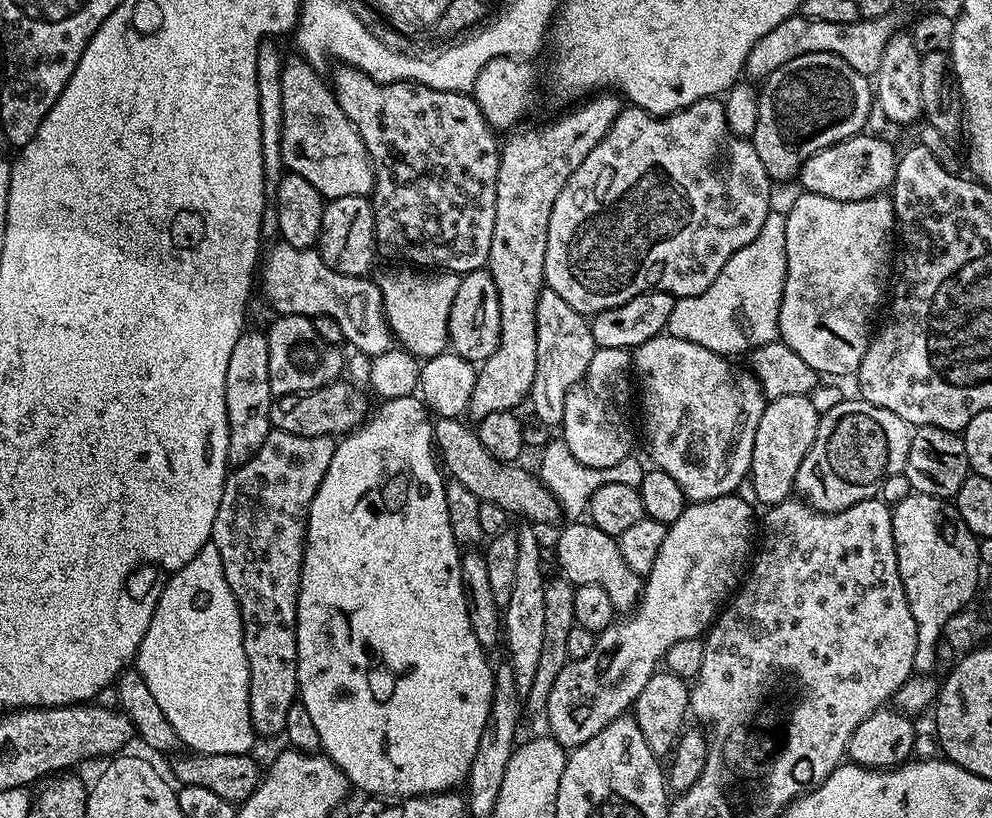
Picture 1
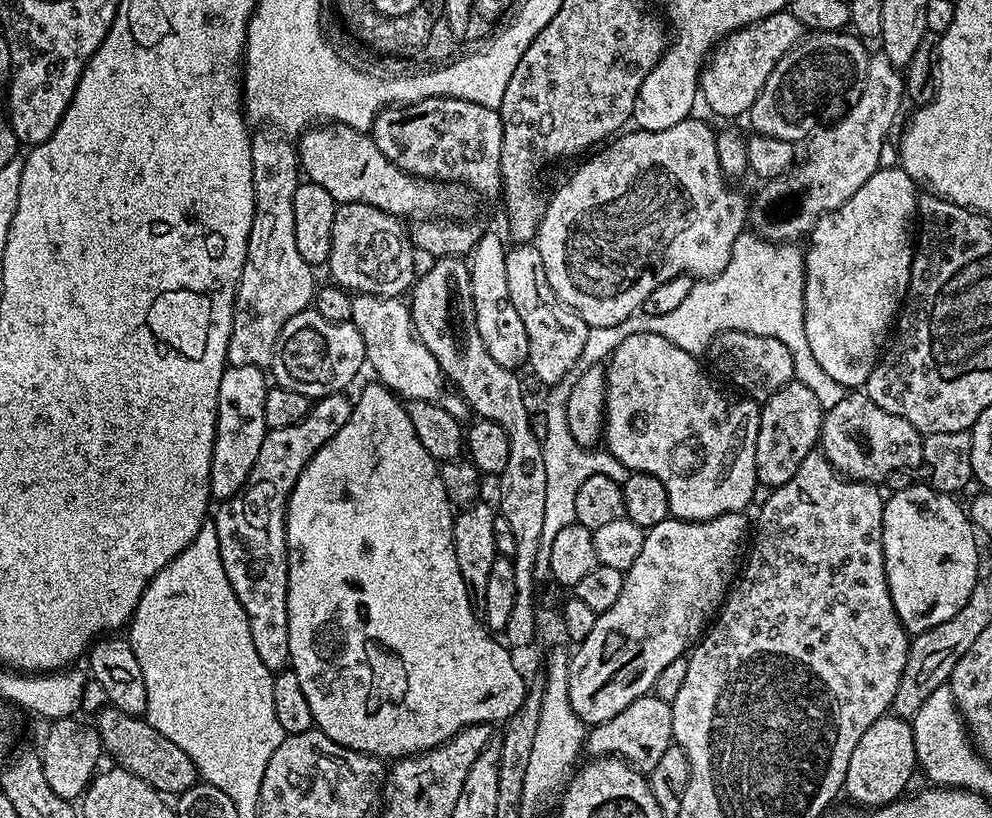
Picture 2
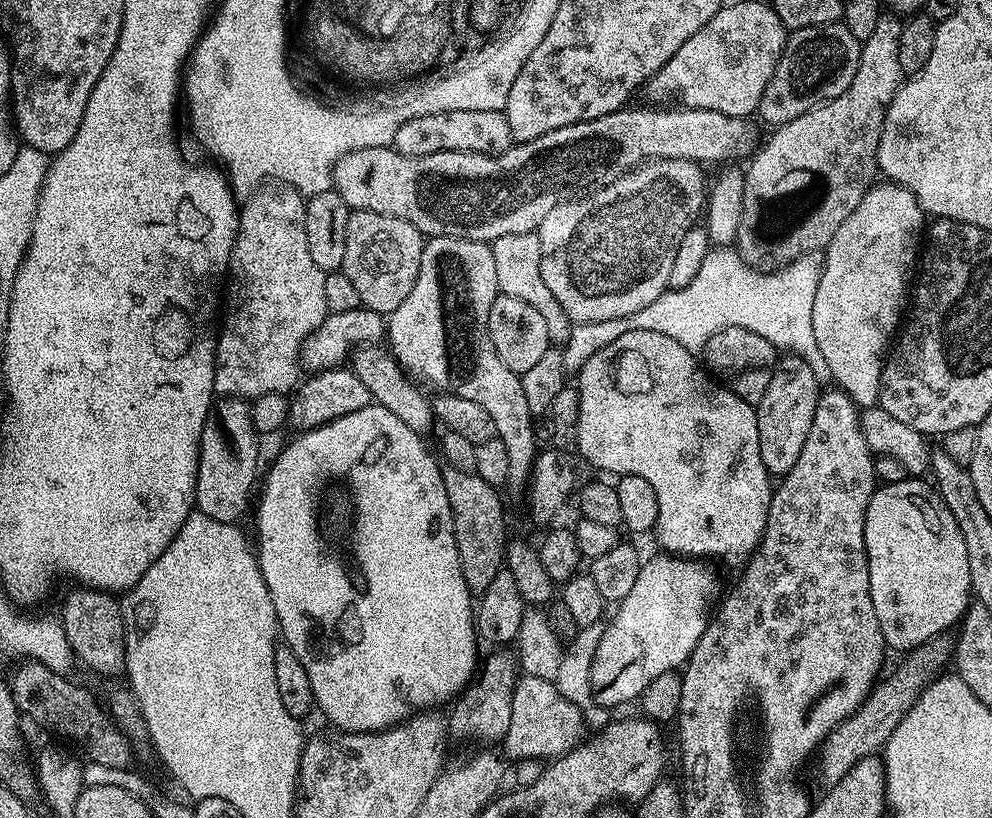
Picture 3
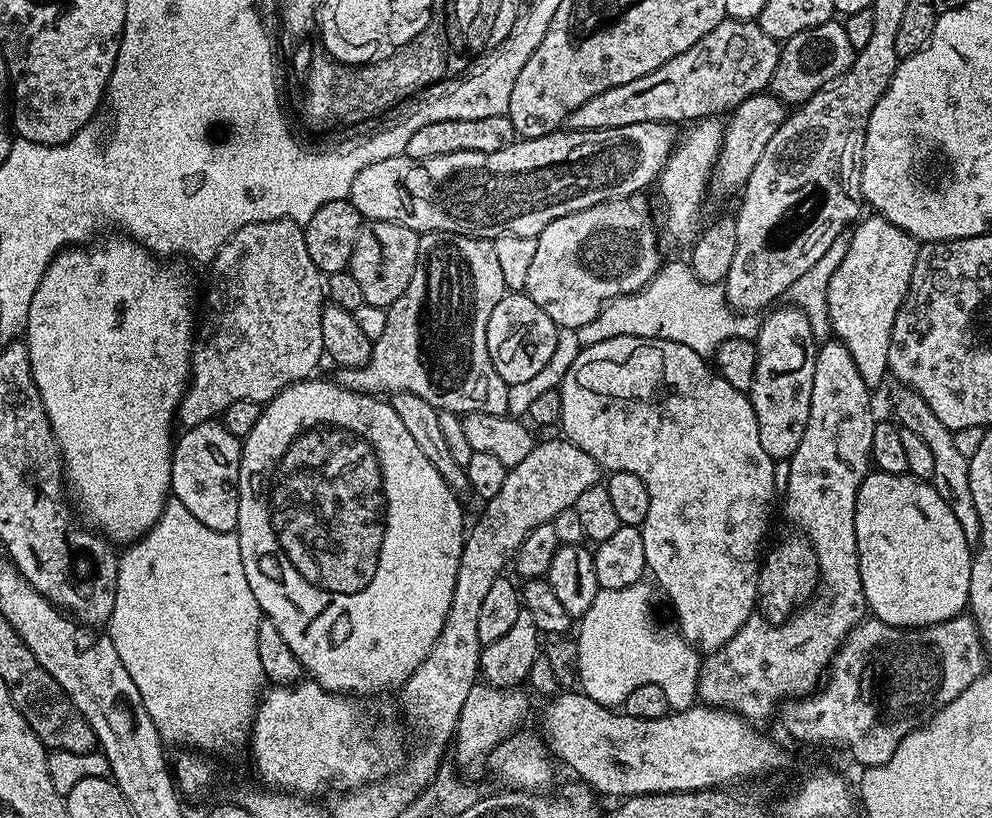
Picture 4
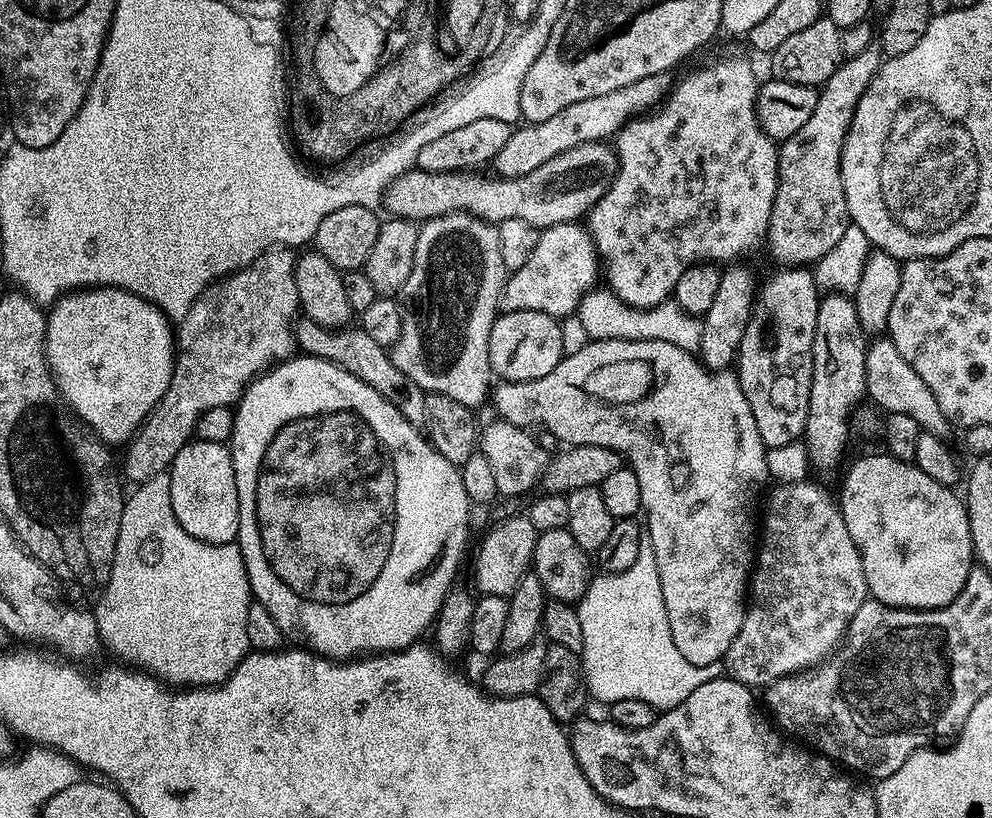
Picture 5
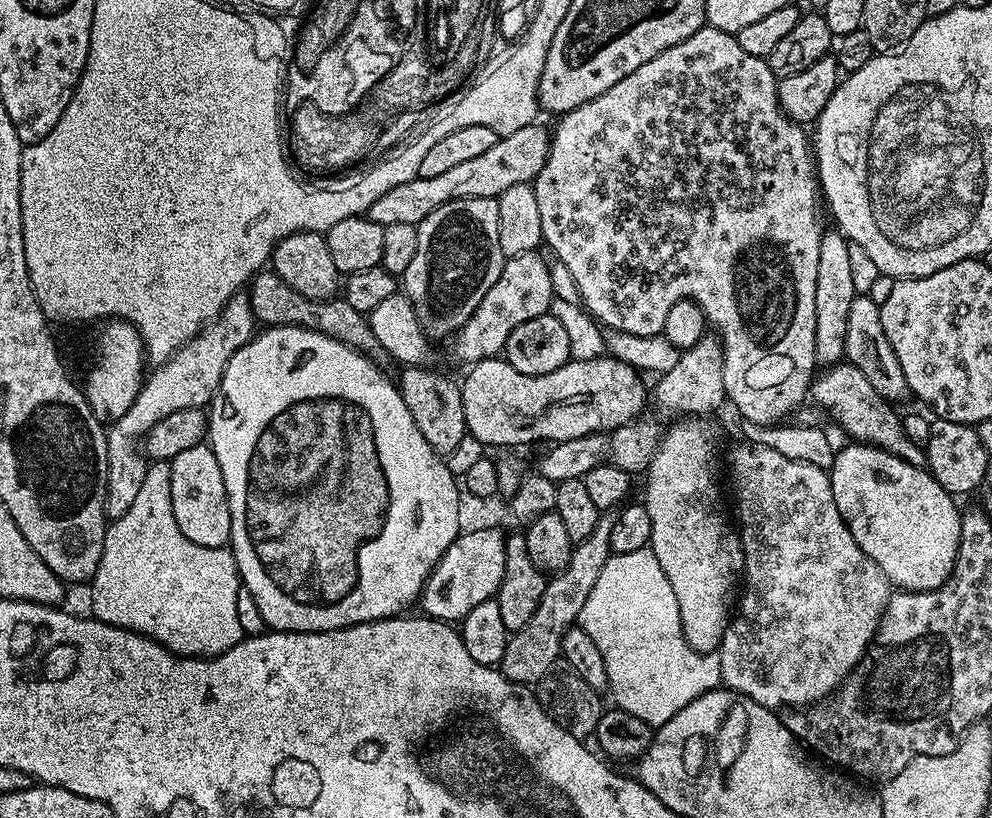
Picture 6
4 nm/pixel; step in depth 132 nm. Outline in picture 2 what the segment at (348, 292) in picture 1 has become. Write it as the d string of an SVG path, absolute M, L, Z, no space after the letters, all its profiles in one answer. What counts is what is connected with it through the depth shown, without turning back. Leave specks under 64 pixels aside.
M357 293L352 299L351 316L350 322L364 339L367 363L370 368L372 364L373 370L376 371L375 379L379 383L391 388L405 401L425 400L431 404L441 404L456 420L464 422L469 419L467 400L450 390L434 354L430 354L430 350L426 350L423 342L416 337L416 329L412 327L412 313L403 299Z

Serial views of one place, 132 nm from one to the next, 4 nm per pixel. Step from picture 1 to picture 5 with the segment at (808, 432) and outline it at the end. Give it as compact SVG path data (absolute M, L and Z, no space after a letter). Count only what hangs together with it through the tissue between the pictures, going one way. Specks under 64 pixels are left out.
M784 266L776 271L780 272L759 285L738 353L742 394L754 410L765 449L797 443L804 435L812 385L814 326L821 298L815 275L807 267Z

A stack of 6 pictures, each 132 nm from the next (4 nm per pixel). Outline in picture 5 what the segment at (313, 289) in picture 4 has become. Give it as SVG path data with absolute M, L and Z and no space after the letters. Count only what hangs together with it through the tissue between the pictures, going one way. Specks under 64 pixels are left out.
M291 247L271 248L245 268L208 285L204 293L188 307L187 314L178 321L174 332L176 361L170 386L123 449L122 476L125 481L133 480L133 485L139 486L154 478L154 474L168 472L178 450L193 439L198 418L202 418L206 410L214 410L214 406L235 405L257 376L297 351L294 325L301 306L294 280L296 257L297 253Z

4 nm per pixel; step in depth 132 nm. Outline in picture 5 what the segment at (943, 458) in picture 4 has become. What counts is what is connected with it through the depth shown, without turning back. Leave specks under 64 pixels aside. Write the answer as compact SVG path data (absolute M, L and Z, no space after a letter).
M876 338L868 344L866 354L866 396L877 409L885 413L906 414L918 422L918 426L925 432L933 432L935 436L947 437L948 431L953 431L954 426L942 414L942 406L938 406L934 394L930 394L930 386L918 378L914 366L898 354L898 346L887 338Z

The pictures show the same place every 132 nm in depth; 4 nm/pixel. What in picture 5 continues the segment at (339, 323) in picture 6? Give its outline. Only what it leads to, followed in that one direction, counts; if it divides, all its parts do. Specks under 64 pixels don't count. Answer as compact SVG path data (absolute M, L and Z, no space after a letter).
M307 318L297 319L294 327L296 345L301 353L334 362L342 366L342 370L350 370L350 374L362 378L366 386L374 386L374 390L378 390L378 394L382 394L382 398L386 398L386 402L395 406L411 424L423 425L426 414L424 389L418 386L418 382L410 379L410 374L402 374L402 370L394 366L391 351L378 346L378 342L374 342L374 338L370 338L370 334L366 334L364 328L359 326L329 328Z

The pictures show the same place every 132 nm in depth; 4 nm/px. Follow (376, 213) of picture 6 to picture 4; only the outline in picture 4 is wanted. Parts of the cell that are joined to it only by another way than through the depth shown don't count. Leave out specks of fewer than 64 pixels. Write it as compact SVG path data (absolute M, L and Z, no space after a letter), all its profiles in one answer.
M725 18L721 24L714 26L714 30L710 30L710 34L706 34L706 38L698 38L698 42L694 42L694 46L690 46L690 50L682 50L682 54L678 54L678 58L670 58L670 62L666 62L662 66L658 66L658 70L654 70L650 74L642 74L642 78L634 78L630 82L622 82L622 86L610 86L610 90L602 90L602 94L596 94L594 98L590 98L590 102L584 102L582 106L578 106L578 110L574 110L568 115L566 121L567 127L574 132L582 130L598 130L599 128L613 128L614 126L634 126L634 122L695 122L705 118L716 118L723 114L731 113L733 108L737 108L742 102L746 102L746 98L758 95L759 92L765 91L771 85L772 75L774 74L774 66L778 66L778 58L780 57L781 45L774 38L770 38L770 34L766 34L761 30L756 20L734 20Z

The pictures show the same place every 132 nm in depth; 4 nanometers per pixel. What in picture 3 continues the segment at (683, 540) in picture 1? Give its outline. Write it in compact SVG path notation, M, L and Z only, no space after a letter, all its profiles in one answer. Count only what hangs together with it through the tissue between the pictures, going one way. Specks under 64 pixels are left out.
M659 554L653 560L645 559L638 570L638 578L630 589L630 594L615 605L616 613L608 625L603 625L600 641L592 655L592 665L588 671L590 692L604 708L615 704L635 701L650 686L658 674L666 674L683 669L698 646L702 634L708 628L712 590L716 586L716 576L707 568L707 563L696 558L677 558L672 554Z

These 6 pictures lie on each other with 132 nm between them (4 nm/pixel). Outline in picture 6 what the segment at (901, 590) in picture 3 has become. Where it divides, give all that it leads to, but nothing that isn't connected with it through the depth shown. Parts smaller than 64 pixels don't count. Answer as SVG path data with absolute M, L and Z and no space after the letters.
M848 442L845 445L844 449L841 447L837 451L830 469L830 475L838 514L842 514L842 518L848 524L850 534L854 534L854 542L858 542L858 546L862 546L862 550L878 566L878 570L882 570L882 574L886 574L889 585L906 592L925 592L942 586L942 582L946 582L946 578L950 578L950 574L954 570L954 562L958 558L958 546L960 545L960 517L962 512L961 509L956 509L955 502L957 503L957 501L954 499L953 493L946 491L932 476L931 472L910 466L910 462L906 462L881 448L875 448L873 444Z

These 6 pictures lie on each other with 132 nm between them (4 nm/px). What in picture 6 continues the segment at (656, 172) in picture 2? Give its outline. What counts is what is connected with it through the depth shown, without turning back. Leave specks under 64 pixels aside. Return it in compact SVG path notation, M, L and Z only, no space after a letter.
M535 251L505 259L498 282L494 282L494 286L486 290L486 298L478 302L478 310L474 310L466 326L462 326L459 332L455 333L458 359L475 362L499 357L510 334L514 334L519 324L530 322L530 318L538 318L549 311L553 299L549 261L543 260L540 255L539 251Z

